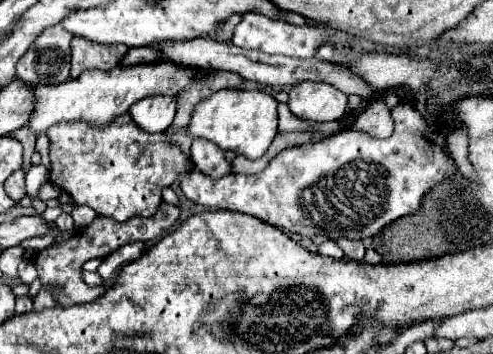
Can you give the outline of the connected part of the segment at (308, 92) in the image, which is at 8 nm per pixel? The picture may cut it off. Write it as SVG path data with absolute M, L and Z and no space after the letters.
M301 81L289 91L293 115L311 121L335 121L347 111L347 95L323 81Z

